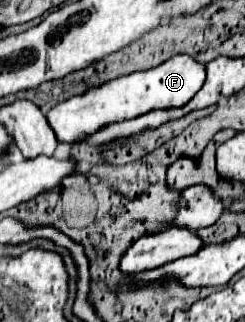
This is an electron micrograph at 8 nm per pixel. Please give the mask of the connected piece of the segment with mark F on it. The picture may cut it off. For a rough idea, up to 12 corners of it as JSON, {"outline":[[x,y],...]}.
{"outline":[[188,55],[54,105],[58,141],[180,107],[204,85]]}

